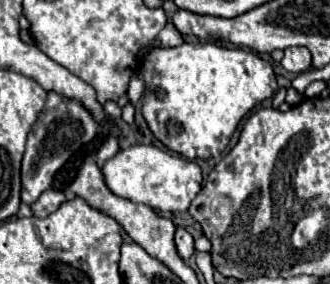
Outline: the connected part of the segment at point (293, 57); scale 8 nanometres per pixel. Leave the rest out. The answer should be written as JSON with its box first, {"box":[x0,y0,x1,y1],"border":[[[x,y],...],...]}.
{"box":[281,46,311,74],"border":[[[301,46],[287,48],[285,50],[285,58],[281,60],[281,66],[287,72],[293,72],[293,74],[307,72],[311,68],[311,54],[307,52],[307,48],[301,48]]]}

